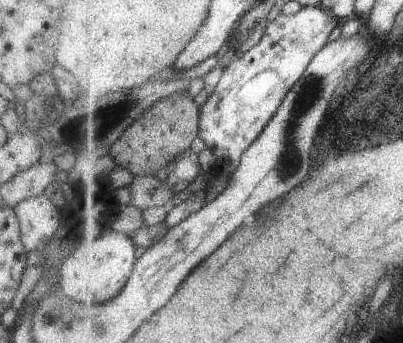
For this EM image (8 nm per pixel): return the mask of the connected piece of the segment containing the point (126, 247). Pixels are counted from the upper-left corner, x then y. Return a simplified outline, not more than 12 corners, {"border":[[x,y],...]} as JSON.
{"border":[[135,238],[82,240],[58,283],[79,303],[104,303],[128,286]]}

